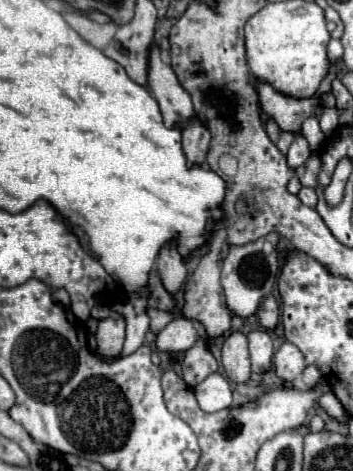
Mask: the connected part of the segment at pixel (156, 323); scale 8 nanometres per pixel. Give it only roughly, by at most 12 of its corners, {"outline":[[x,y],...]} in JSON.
{"outline":[[149,309],[151,331],[159,333],[171,319],[173,313]]}

